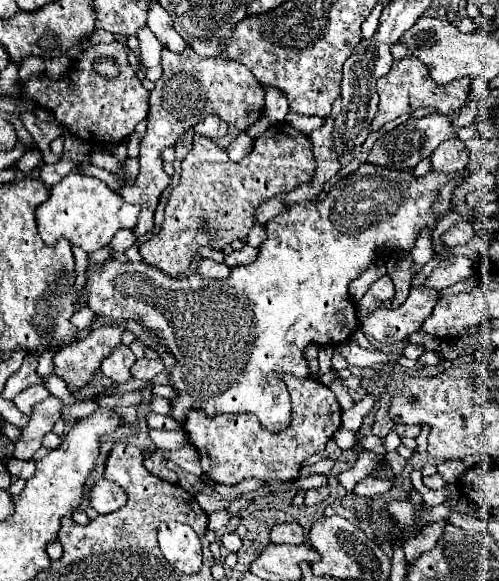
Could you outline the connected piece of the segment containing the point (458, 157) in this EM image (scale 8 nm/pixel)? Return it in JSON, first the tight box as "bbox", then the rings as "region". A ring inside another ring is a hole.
{"bbox":[432,137,468,171],"region":[[[452,137],[438,145],[438,149],[432,153],[432,169],[436,171],[462,171],[468,165],[468,149],[458,139]]]}

